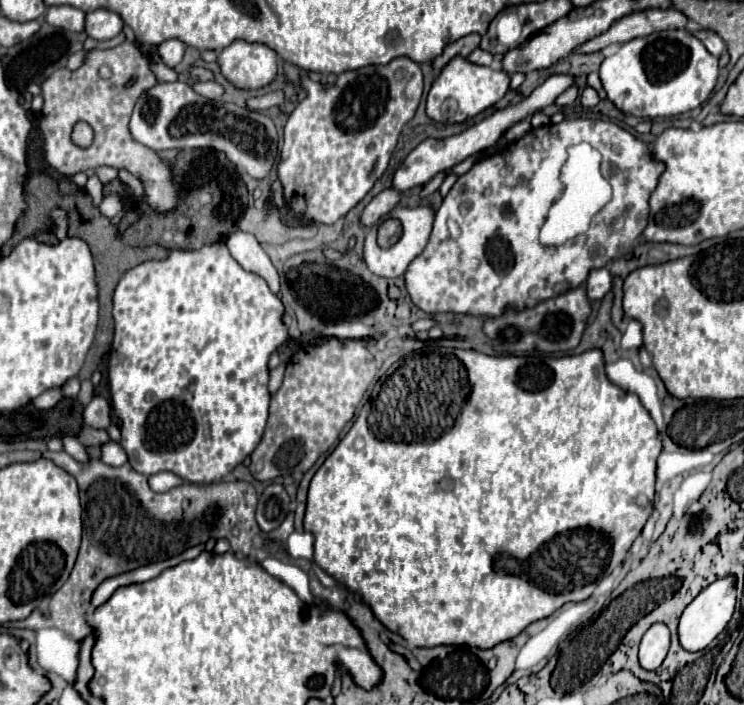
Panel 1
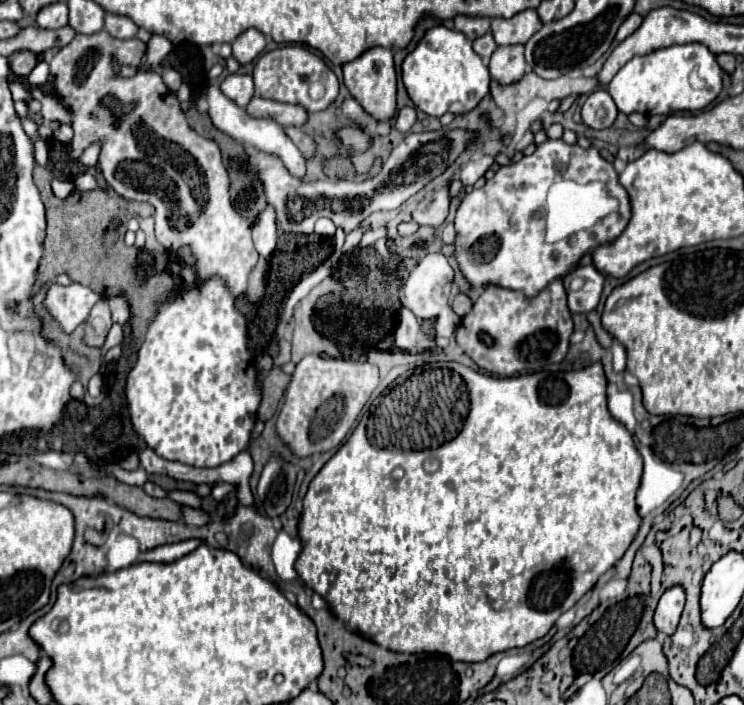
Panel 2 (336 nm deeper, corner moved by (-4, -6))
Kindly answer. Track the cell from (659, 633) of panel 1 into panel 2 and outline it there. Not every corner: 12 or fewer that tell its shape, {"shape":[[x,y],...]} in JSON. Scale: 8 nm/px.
{"shape":[[671,587],[655,609],[655,627],[673,635],[683,613],[685,593]]}

